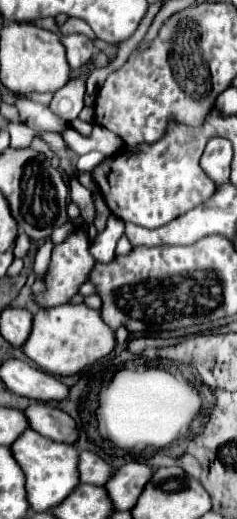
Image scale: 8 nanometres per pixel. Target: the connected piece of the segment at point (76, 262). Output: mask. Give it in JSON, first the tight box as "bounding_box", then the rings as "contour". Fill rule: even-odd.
{"bounding_box":[34,228,96,308],"contour":[[[76,228],[62,244],[56,244],[54,250],[52,250],[52,258],[50,258],[50,266],[46,270],[46,276],[44,276],[44,284],[46,284],[46,290],[40,292],[40,294],[34,294],[34,302],[42,308],[52,308],[52,306],[58,306],[58,304],[66,304],[72,300],[72,296],[78,294],[78,288],[88,282],[88,276],[92,272],[96,261],[92,254],[88,252],[90,248],[90,240],[86,236],[84,230]]]}

